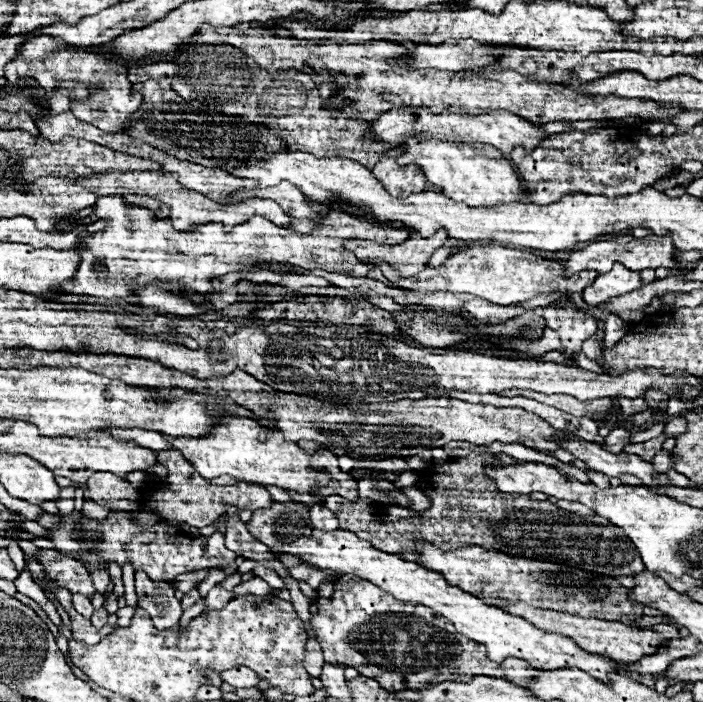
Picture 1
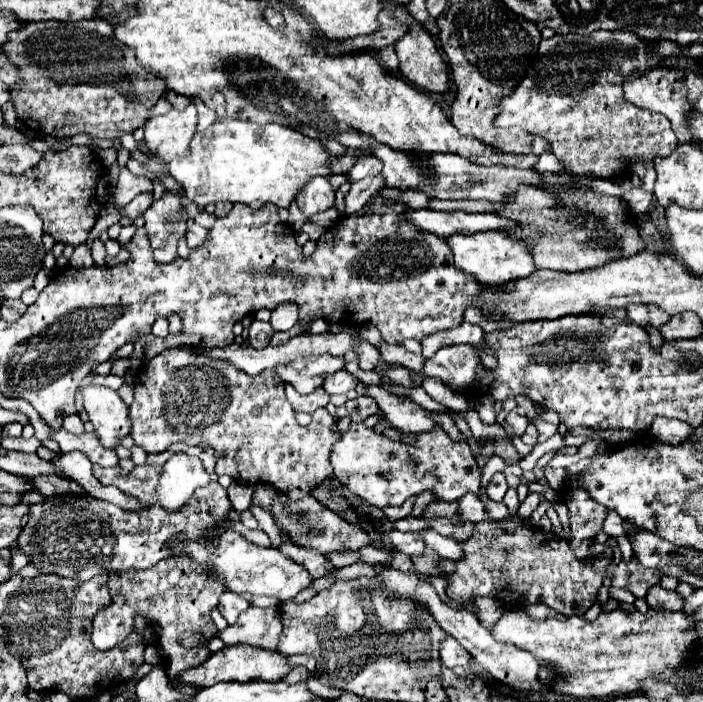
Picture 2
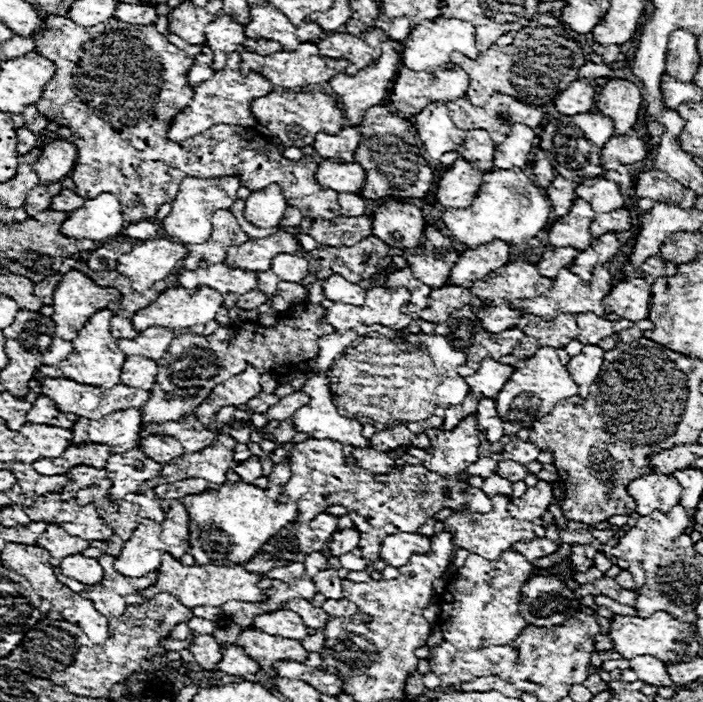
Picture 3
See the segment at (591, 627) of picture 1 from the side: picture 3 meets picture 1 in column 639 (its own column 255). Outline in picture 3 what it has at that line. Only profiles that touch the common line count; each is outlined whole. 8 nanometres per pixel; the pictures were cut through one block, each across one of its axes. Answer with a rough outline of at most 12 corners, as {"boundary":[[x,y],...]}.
{"boundary":[[256,628],[238,634],[236,646],[274,676],[278,660],[304,662],[298,640]]}

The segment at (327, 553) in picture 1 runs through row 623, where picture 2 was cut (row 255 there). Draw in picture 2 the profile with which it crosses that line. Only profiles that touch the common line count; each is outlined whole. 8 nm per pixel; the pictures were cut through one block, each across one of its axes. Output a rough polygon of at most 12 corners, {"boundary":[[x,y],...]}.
{"boundary":[[502,230],[444,238],[454,266],[482,286],[536,270]]}

